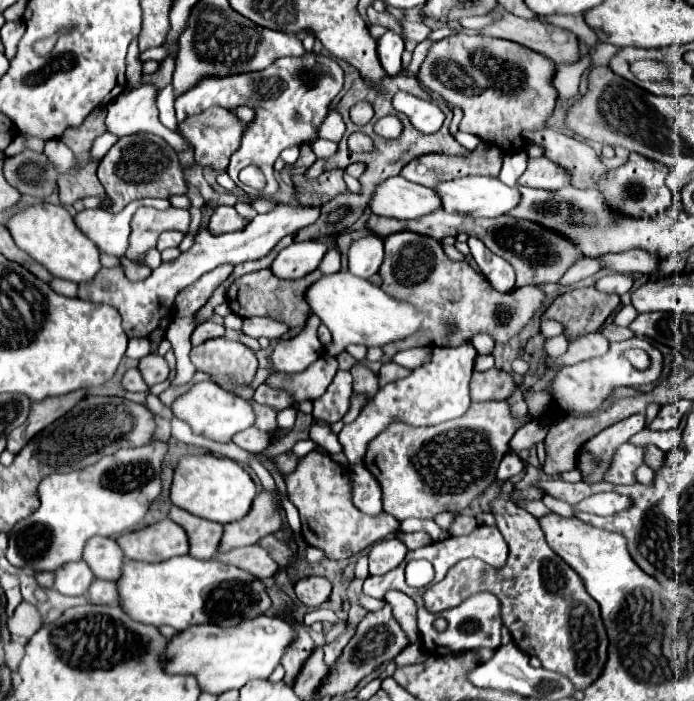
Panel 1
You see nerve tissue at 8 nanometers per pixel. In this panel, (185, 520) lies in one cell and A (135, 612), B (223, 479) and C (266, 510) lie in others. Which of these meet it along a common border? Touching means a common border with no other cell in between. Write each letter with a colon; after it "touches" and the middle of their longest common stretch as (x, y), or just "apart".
A: touches (199, 558)
B: touches (197, 515)
C: touches (220, 539)

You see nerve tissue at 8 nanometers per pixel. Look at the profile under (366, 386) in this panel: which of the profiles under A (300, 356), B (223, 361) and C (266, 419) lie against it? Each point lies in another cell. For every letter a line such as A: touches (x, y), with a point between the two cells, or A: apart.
A: apart
B: apart
C: apart

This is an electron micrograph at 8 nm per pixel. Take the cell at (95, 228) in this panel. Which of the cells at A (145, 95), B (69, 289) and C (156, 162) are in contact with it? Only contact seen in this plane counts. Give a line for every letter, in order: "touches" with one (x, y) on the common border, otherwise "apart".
A: apart
B: apart
C: touches (133, 200)

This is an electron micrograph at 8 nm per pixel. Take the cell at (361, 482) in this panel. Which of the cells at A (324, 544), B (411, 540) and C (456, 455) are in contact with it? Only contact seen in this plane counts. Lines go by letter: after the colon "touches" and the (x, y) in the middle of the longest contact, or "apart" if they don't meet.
A: touches (352, 498)
B: apart
C: touches (377, 481)

